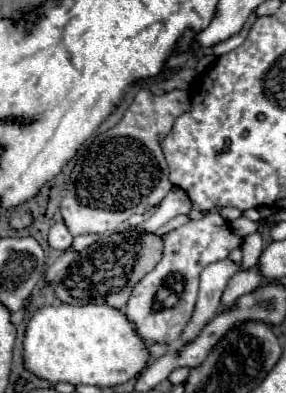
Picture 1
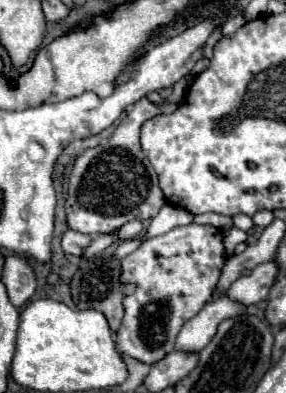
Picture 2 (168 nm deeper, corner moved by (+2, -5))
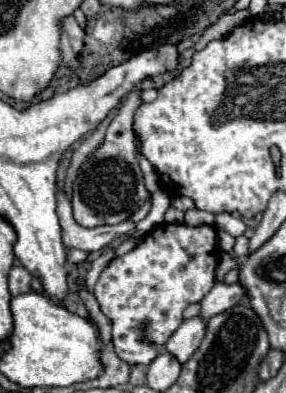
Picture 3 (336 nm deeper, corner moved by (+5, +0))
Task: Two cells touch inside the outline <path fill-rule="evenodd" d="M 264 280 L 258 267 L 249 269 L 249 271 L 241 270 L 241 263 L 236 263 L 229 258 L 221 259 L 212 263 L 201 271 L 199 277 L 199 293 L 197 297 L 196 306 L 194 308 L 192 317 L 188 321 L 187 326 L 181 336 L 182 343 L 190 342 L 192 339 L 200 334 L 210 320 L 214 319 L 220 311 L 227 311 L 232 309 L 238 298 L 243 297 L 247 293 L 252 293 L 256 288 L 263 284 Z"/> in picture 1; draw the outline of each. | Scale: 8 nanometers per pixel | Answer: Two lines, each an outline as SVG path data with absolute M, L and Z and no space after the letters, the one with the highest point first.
M226 258L206 266L201 271L196 306L182 333L182 343L197 337L204 326L220 312L224 288L230 282L230 278L240 270L241 263Z
M257 266L249 269L249 271L240 270L238 273L235 273L222 293L220 311L232 309L236 305L238 298L243 297L247 293L252 293L263 282L264 280L260 272L258 272Z

